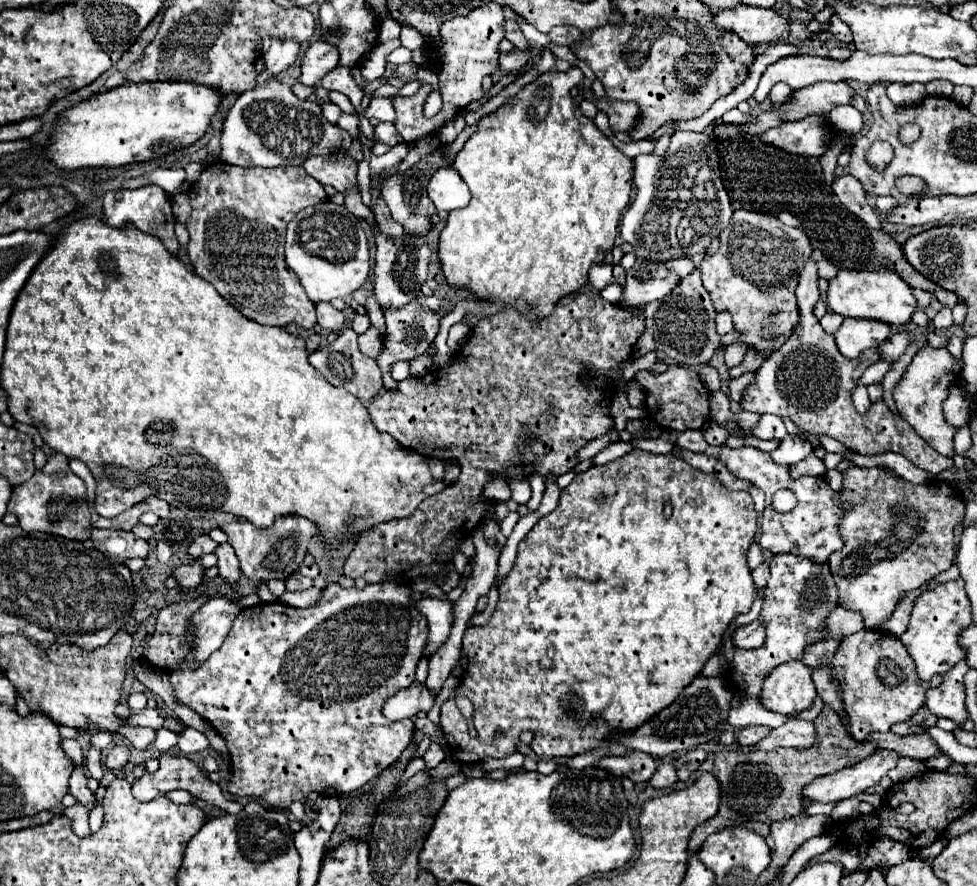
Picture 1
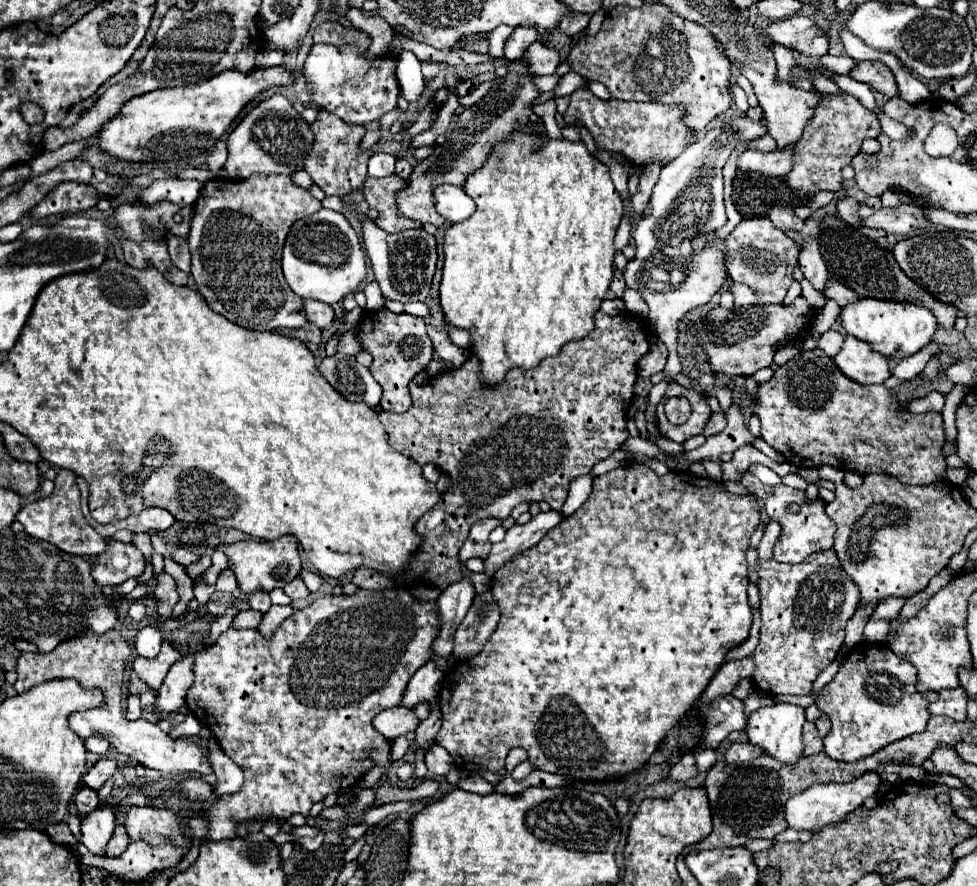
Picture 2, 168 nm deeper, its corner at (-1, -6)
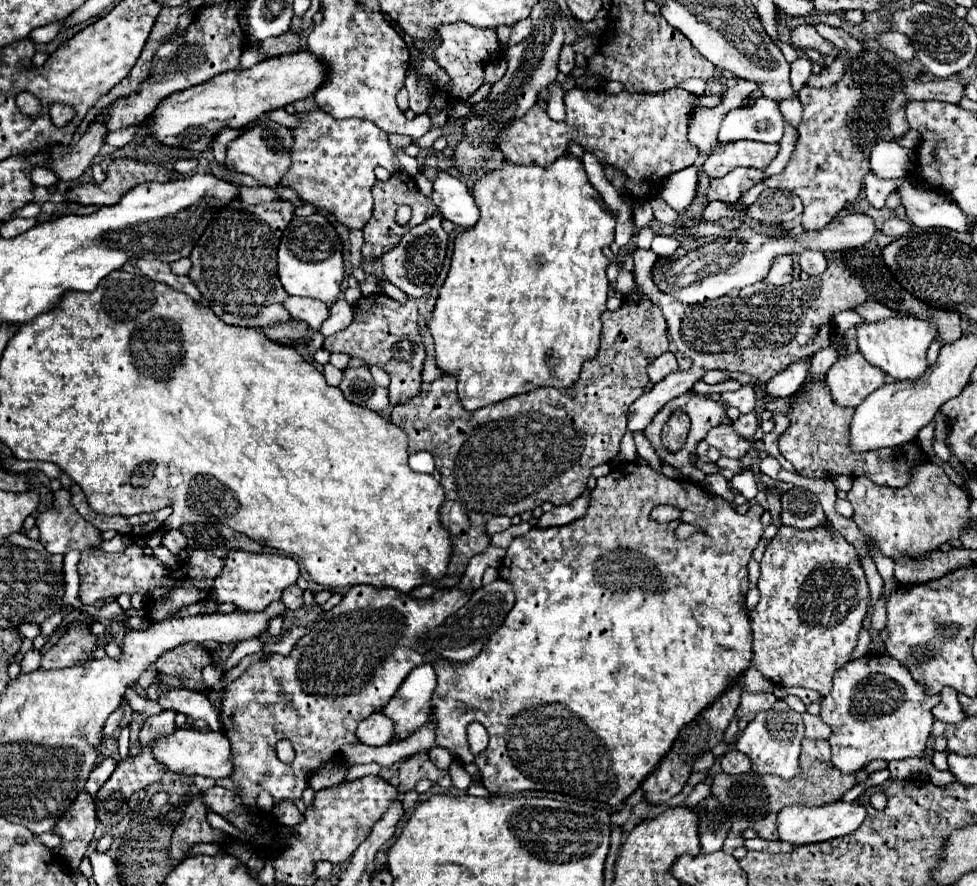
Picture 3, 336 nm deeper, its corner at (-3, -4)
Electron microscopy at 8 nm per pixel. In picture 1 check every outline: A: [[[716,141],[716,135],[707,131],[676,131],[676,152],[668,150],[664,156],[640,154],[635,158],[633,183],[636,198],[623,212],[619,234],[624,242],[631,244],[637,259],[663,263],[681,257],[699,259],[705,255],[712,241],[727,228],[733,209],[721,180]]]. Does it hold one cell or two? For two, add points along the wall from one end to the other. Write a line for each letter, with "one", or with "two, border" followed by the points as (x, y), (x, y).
A: one

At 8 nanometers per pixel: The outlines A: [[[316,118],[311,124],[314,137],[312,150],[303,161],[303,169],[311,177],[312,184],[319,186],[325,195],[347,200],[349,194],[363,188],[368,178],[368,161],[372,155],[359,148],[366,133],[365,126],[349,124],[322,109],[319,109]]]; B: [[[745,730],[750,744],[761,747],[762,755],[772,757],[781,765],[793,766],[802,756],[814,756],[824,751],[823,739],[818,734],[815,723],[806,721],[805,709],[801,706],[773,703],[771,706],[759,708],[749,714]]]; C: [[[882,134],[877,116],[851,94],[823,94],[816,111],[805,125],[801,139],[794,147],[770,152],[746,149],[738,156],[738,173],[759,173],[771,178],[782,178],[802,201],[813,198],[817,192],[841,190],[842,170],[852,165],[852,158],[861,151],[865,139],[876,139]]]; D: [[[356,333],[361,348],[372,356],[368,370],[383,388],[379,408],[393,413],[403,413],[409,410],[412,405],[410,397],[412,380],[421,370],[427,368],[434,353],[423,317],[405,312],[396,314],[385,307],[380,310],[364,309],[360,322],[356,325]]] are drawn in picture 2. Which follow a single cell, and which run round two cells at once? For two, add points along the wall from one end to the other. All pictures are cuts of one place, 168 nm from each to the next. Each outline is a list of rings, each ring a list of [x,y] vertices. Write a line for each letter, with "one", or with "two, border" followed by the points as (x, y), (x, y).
A: one
B: two, border (806, 721), (801, 729), (803, 755)
C: two, border (794, 146), (791, 167), (781, 177)
D: one

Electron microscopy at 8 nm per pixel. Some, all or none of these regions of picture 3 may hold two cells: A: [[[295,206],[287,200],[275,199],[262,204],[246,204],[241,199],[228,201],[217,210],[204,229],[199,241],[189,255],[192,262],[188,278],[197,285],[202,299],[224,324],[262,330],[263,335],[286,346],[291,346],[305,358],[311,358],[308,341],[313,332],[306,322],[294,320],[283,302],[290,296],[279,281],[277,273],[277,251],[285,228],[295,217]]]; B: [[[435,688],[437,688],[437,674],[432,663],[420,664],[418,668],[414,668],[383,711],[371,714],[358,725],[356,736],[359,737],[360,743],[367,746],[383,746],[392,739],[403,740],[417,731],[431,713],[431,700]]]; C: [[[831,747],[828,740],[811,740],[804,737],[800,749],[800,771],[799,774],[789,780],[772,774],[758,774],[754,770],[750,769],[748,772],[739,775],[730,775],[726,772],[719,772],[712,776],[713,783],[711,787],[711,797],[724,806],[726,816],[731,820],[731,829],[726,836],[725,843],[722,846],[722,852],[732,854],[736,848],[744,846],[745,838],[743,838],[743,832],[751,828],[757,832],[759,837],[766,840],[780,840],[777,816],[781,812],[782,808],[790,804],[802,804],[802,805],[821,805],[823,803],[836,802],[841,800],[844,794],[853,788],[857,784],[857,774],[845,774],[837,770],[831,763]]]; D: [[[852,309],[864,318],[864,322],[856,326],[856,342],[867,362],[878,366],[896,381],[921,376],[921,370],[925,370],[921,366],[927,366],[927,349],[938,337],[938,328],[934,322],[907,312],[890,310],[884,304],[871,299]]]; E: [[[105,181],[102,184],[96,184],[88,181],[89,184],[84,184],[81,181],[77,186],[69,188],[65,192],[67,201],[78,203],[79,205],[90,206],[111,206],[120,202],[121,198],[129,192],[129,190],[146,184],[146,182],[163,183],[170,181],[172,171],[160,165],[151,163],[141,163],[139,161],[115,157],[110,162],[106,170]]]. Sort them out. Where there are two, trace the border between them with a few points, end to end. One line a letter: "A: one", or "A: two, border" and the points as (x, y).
A: two, border (293, 319), (273, 323), (261, 329)
B: two, border (381, 711), (394, 722), (393, 738)
C: one
D: two, border (896, 312), (888, 318), (864, 321)
E: one

